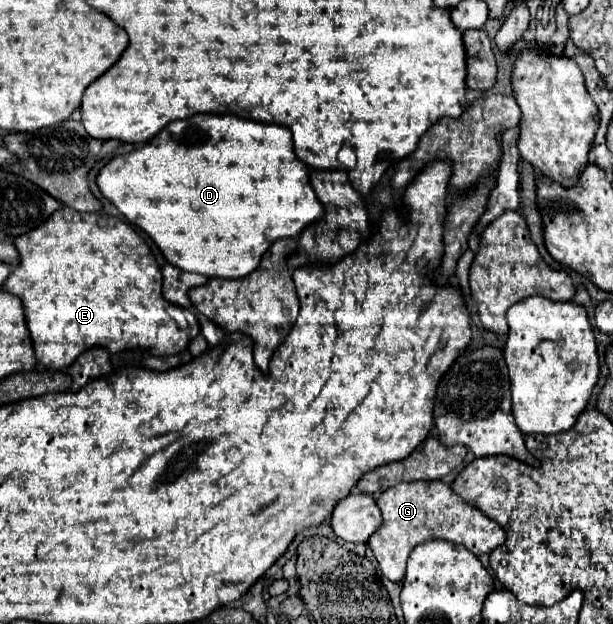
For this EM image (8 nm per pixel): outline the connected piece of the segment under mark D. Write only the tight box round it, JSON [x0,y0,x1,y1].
[97,114,325,278]

